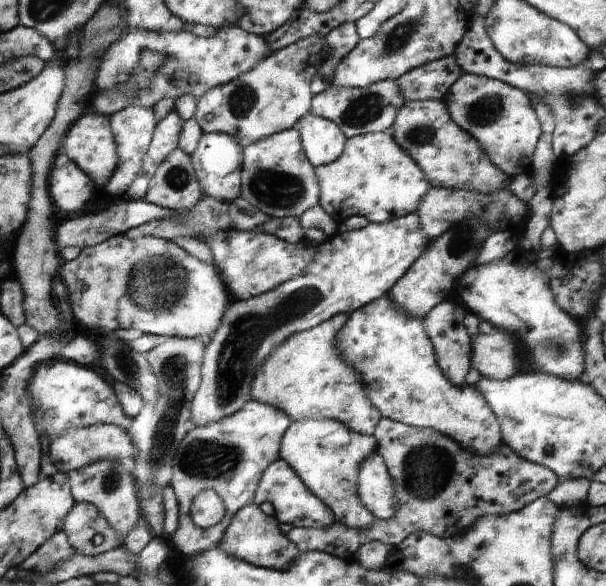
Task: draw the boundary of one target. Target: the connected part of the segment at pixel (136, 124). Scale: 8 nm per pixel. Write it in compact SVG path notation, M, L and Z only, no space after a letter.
M134 106L122 108L121 111L114 112L110 117L113 132L116 136L117 154L119 157L119 166L117 167L118 176L114 176L114 180L104 186L104 193L110 196L119 196L126 194L129 190L130 184L141 172L144 164L146 151L149 150L149 144L153 140L153 132L157 128L156 113L153 108L146 108L146 106Z

